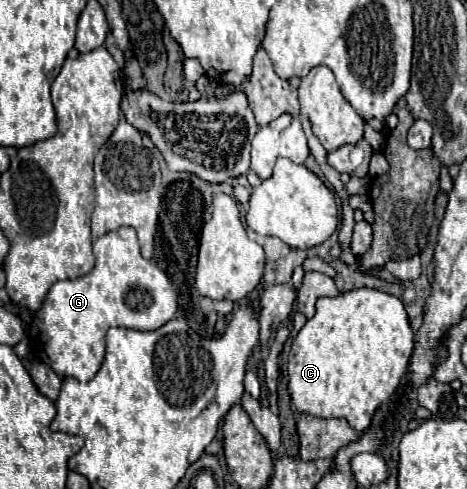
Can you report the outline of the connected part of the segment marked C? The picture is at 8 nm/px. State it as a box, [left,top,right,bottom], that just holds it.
[287,289,413,435]

